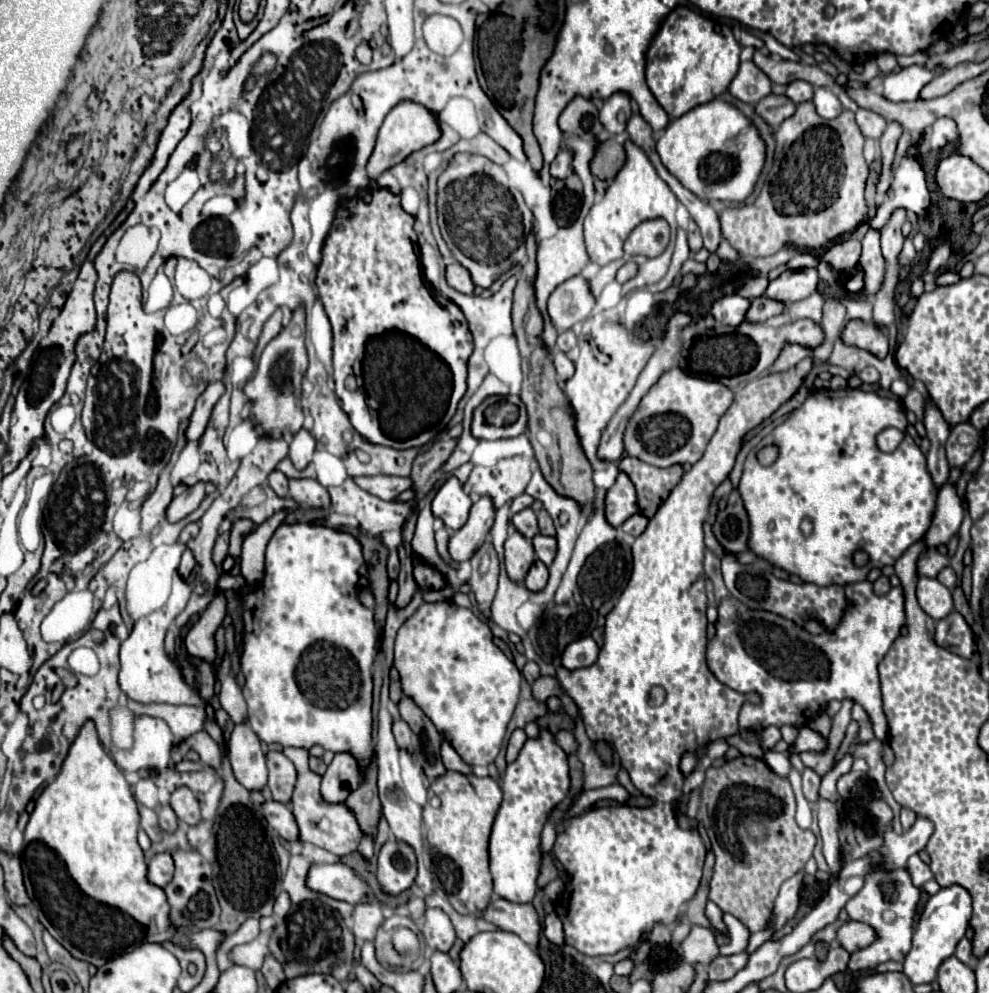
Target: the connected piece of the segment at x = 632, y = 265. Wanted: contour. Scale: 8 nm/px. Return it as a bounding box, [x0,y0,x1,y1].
[616,260,638,284]

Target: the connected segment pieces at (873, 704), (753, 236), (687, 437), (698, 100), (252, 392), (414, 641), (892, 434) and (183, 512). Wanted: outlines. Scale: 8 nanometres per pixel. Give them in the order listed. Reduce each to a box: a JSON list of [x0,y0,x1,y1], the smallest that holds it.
[[708,582,904,738],[720,102,868,256],[624,368,732,468],[646,6,740,118],[244,306,308,434],[394,602,520,766],[876,428,904,452],[166,482,206,522]]

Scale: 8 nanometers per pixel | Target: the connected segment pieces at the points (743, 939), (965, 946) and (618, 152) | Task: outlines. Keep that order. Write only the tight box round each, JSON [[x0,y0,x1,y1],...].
[[720,914,750,956],[954,936,972,964],[590,140,626,180]]

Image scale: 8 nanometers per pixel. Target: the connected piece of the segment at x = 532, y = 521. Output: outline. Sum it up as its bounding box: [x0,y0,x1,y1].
[512,508,538,540]

